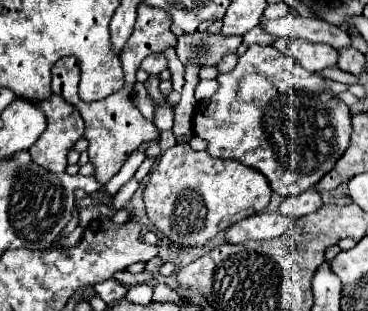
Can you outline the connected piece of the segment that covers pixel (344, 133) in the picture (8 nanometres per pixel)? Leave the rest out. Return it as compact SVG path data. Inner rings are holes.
M250 45L248 51L238 59L238 65L232 71L218 75L218 83L220 83L220 87L212 97L196 103L194 133L208 141L206 151L212 157L236 159L236 161L260 171L270 181L272 191L282 197L290 197L290 195L308 191L314 183L318 183L334 167L334 163L344 155L344 151L350 145L352 117L350 117L348 105L344 105L326 87L326 81L320 73L310 73L310 71L302 69L292 57L278 53L272 45ZM248 71L264 71L274 81L274 85L270 81L270 85L262 85L262 87L256 85L256 89L262 89L264 94L272 86L270 93L266 93L264 97L260 97L256 101L254 99L246 101L246 97L238 91L238 87L242 85L242 77Z

